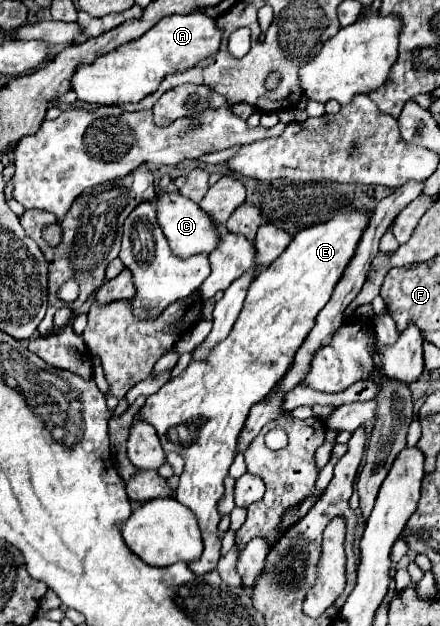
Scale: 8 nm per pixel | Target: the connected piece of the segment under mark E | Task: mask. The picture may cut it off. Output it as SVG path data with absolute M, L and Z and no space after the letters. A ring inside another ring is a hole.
M349 211L337 213L325 223L301 229L283 255L253 279L237 323L229 337L213 349L213 355L209 355L207 361L191 361L179 377L167 381L157 393L149 395L141 407L141 417L157 429L163 449L177 449L185 459L175 499L195 513L201 527L205 551L199 561L189 565L197 575L215 569L219 561L221 541L217 523L221 515L217 513L217 501L223 495L223 479L227 477L229 465L237 455L237 437L241 435L241 427L245 427L249 409L253 403L261 401L291 367L317 313L331 299L349 259L353 259L369 219L369 211ZM187 423L199 427L197 437L187 445L169 441L167 431Z

